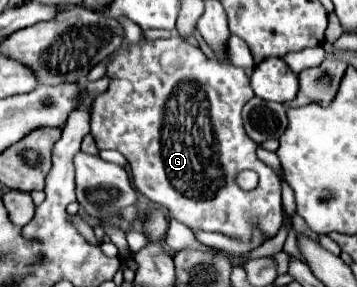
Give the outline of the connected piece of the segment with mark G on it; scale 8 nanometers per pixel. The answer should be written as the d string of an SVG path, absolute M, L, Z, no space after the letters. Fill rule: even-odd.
M120 19L120 23L124 25L124 47L120 47L116 51L116 57L114 61L108 65L108 75L112 77L112 85L108 87L106 93L98 95L92 103L92 135L96 139L96 145L98 149L114 149L114 151L120 151L126 161L130 163L132 167L132 173L134 173L134 187L138 193L142 193L144 197L148 197L152 203L164 207L168 211L168 215L184 225L188 225L190 229L200 229L200 231L218 231L218 233L224 233L224 235L230 235L230 237L240 237L242 241L248 241L248 233L252 233L254 227L260 227L264 229L264 233L268 237L274 237L278 233L278 229L282 227L282 187L280 187L280 179L278 175L274 173L274 169L270 169L266 163L262 163L258 157L256 157L256 147L258 143L252 141L248 135L246 135L246 129L244 129L244 123L242 123L242 107L248 99L254 97L254 91L250 87L250 79L248 75L244 73L244 69L240 67L234 67L230 63L224 63L220 59L208 59L198 47L190 45L188 41L182 41L178 37L170 37L170 39L158 39L158 41L146 41L142 37L142 31L136 23L128 21L128 19ZM246 169L252 169L258 173L258 187L252 189L252 191L244 191L238 187L236 183L236 175L240 171L246 171Z

